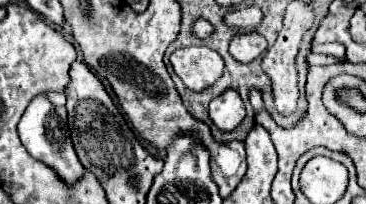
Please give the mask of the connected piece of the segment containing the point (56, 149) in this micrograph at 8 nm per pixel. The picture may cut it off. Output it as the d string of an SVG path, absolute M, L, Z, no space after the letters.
M35 97L29 103L25 115L21 117L19 137L25 145L25 149L29 149L29 153L35 159L53 167L63 181L73 183L85 171L83 165L77 161L77 155L75 155L75 149L73 149L73 143L71 143L71 137L69 137L69 131L67 131L65 107L53 107L45 97Z

